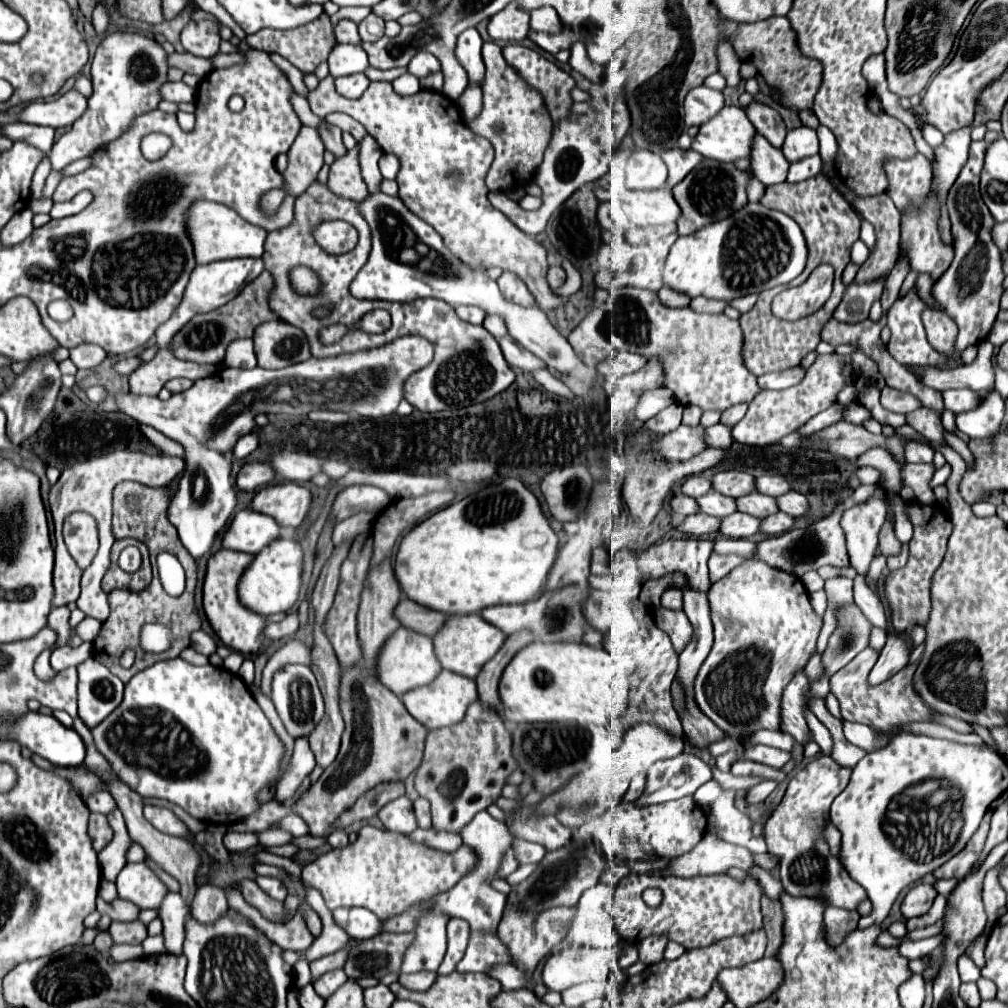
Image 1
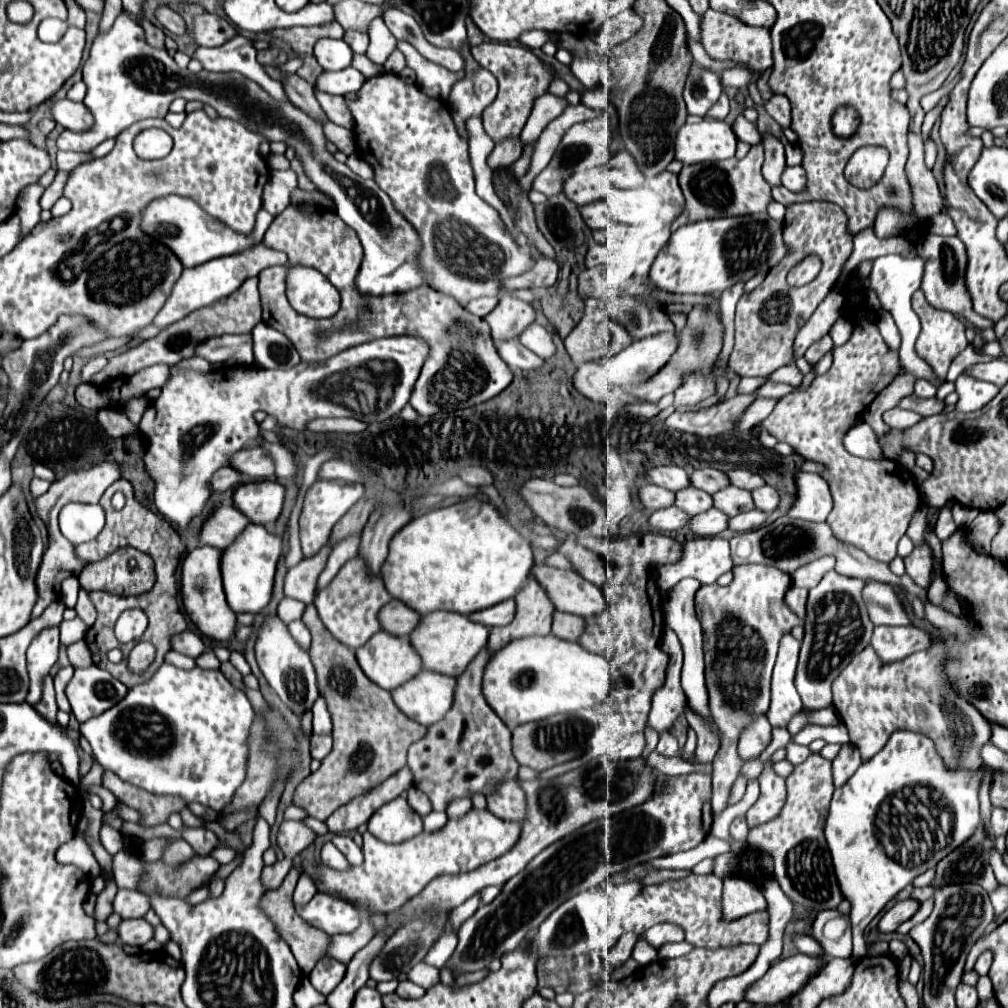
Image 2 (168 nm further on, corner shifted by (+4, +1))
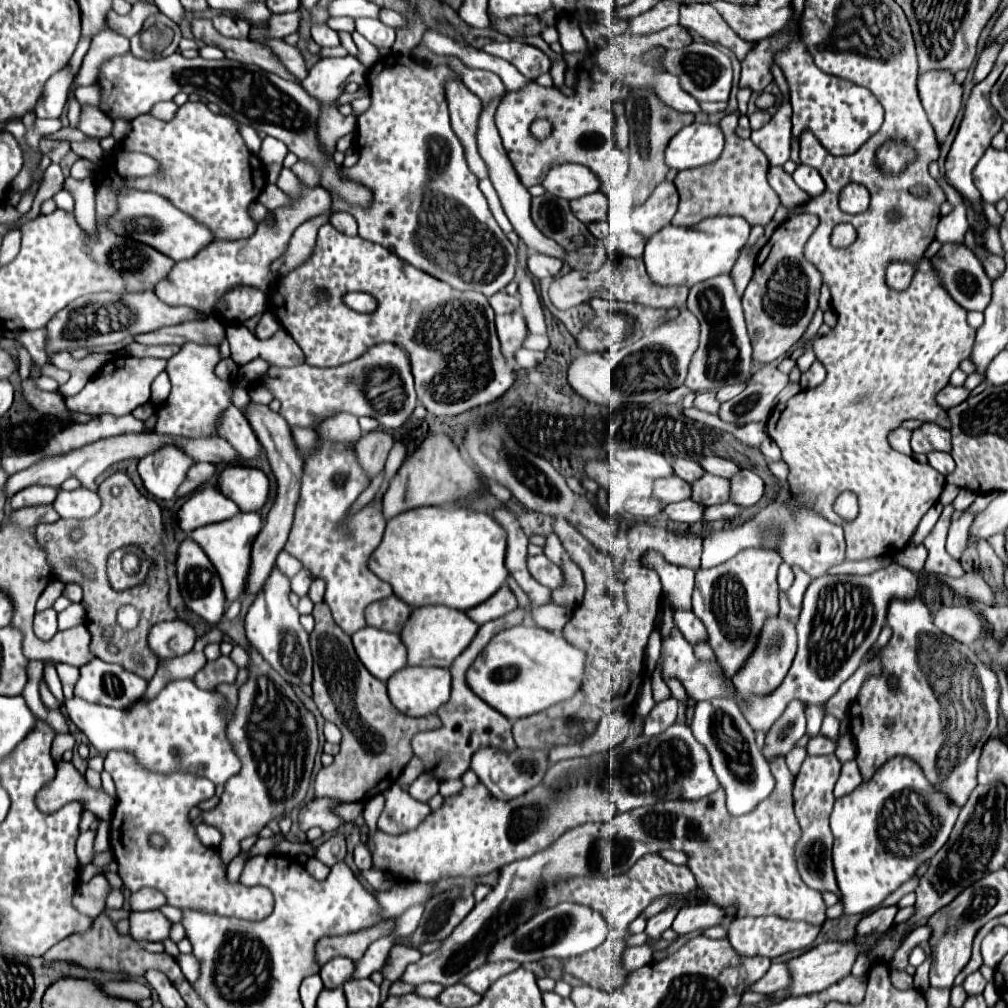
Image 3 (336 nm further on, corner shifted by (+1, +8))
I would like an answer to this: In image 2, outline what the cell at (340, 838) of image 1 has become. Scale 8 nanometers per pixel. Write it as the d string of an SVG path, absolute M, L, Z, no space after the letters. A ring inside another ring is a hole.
M333 836L333 844L343 852L343 856L353 864L359 866L363 862L363 852L361 848L349 838L349 836Z

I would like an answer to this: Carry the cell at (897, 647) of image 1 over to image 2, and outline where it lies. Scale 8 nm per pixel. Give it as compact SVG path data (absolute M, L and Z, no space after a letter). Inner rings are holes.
M875 626L871 646L883 662L897 662L913 652L927 650L933 636L917 626Z

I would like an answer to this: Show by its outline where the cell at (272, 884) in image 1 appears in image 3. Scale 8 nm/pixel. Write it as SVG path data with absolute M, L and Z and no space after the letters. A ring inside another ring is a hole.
M312 799L310 803L306 803L298 813L300 831L306 833L312 827L320 827L324 833L336 831L344 821L330 813L332 805L336 805L336 801L332 799Z

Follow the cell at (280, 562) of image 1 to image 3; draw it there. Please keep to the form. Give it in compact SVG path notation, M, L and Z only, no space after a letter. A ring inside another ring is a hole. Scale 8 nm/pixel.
M240 513L236 515L236 519L228 519L226 523L214 523L212 527L200 527L200 531L192 533L192 539L204 549L204 553L208 553L210 561L214 563L220 579L222 579L222 587L226 591L226 601L238 601L248 585L248 573L250 573L250 551L252 551L252 541L256 539L256 535L262 529L262 519L258 513Z

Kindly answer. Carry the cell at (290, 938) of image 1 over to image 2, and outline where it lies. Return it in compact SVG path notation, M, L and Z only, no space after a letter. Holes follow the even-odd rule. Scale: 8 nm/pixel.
M303 872L303 874L299 876L299 882L297 882L297 888L295 888L295 894L293 894L295 904L297 904L297 906L307 904L307 902L315 896L317 890L319 890L319 888L317 888L317 882L315 882L309 874Z

